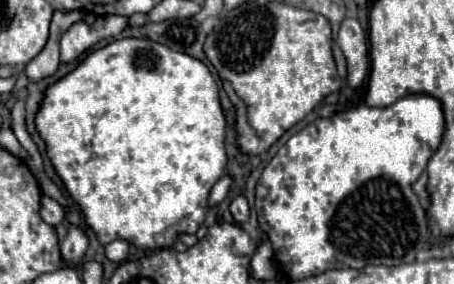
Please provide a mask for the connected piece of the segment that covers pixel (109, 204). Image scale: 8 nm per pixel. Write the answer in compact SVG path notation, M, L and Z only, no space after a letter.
M120 39L102 49L92 51L72 73L68 73L64 79L56 81L46 89L46 97L36 115L36 129L40 131L40 137L48 145L48 157L52 159L56 173L62 177L74 201L82 207L86 223L96 231L102 245L114 239L126 239L140 249L162 249L172 247L176 235L180 233L196 233L206 217L210 189L226 169L226 147L224 147L226 119L220 105L218 87L214 83L210 69L200 59L172 51L150 39Z

